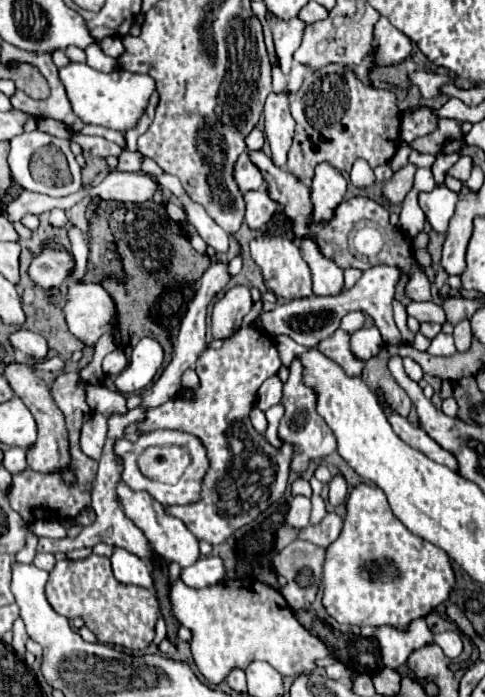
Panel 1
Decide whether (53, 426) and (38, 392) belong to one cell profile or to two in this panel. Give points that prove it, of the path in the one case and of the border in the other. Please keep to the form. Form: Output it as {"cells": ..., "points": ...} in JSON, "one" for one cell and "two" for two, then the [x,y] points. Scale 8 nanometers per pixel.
{"cells":"one","points":[[51,416]]}

